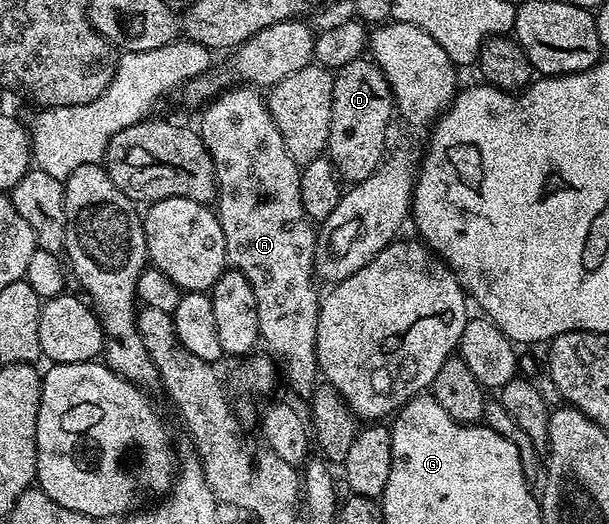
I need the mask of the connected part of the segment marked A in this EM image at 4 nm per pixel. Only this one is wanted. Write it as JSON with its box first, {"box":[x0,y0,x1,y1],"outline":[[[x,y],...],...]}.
{"box":[196,83,320,395],"outline":[[[238,83],[235,89],[229,87],[223,88],[213,100],[209,102],[201,110],[202,118],[196,122],[198,133],[202,137],[204,147],[208,151],[208,155],[212,155],[212,163],[214,164],[214,174],[216,175],[216,183],[218,184],[218,196],[216,198],[216,212],[218,222],[224,231],[224,247],[226,248],[226,259],[231,269],[239,269],[244,275],[244,279],[248,279],[248,283],[252,283],[252,291],[256,295],[256,315],[260,319],[260,327],[258,328],[258,336],[261,344],[266,347],[269,356],[286,372],[286,381],[298,393],[309,395],[313,393],[316,382],[319,380],[318,356],[316,355],[316,323],[318,322],[318,303],[320,293],[314,290],[314,281],[316,282],[316,272],[314,269],[314,248],[318,242],[316,236],[315,222],[311,221],[310,216],[304,211],[304,205],[300,203],[300,167],[292,159],[292,155],[288,155],[288,147],[284,147],[284,139],[280,135],[280,129],[276,127],[276,123],[272,119],[269,109],[266,107],[266,97],[263,90],[251,84]]]}

